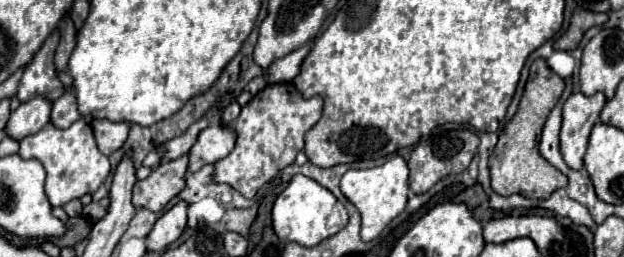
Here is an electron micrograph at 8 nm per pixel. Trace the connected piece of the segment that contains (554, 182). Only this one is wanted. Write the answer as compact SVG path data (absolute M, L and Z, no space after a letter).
M545 59L533 61L533 65L529 69L529 81L525 83L525 91L523 91L519 109L513 115L513 119L507 121L507 125L499 133L499 141L489 157L491 187L495 193L499 193L499 195L517 193L517 195L531 197L531 199L547 199L553 191L567 185L567 177L539 155L541 129L545 125L547 115L551 113L557 99L561 97L563 87L565 87L563 79L547 67Z

